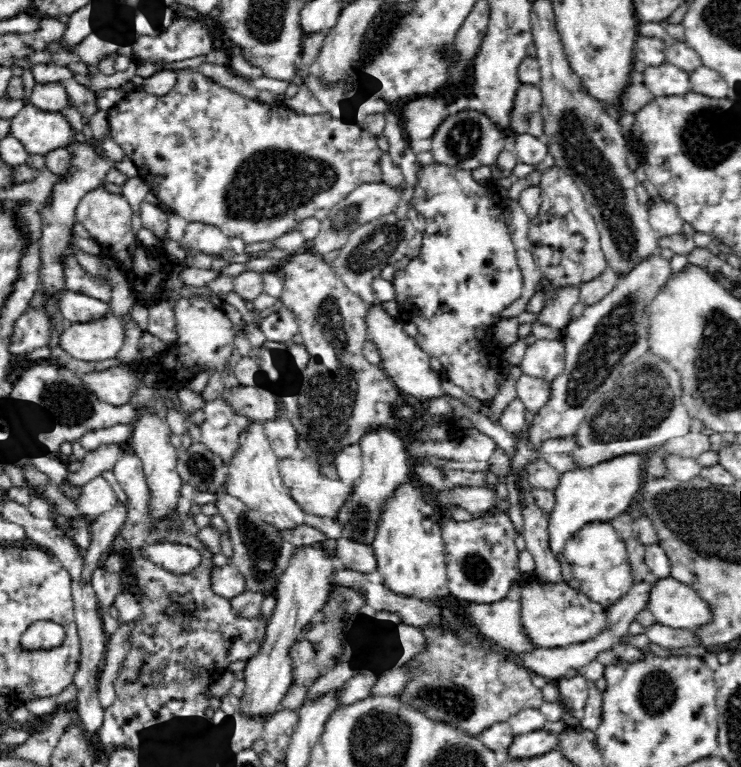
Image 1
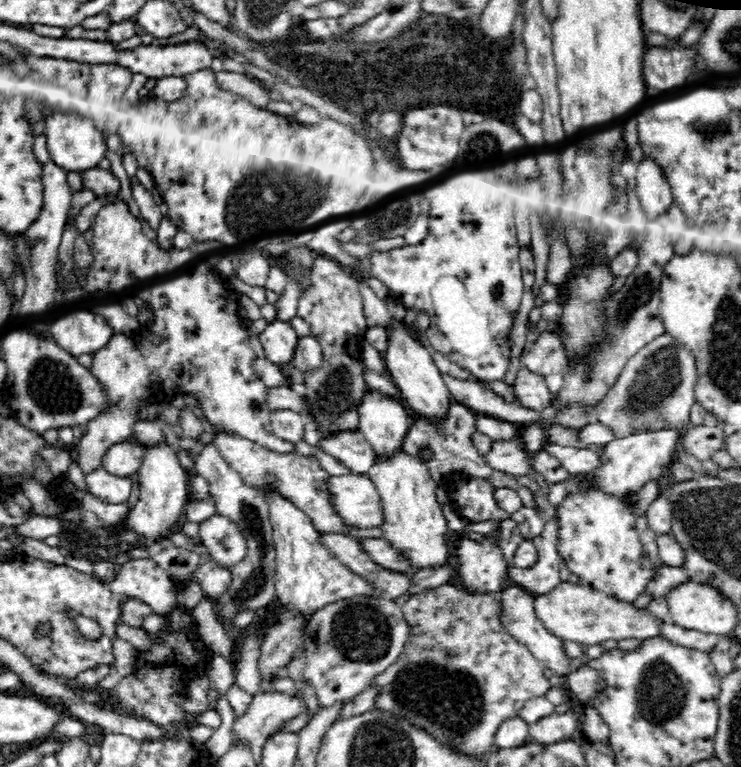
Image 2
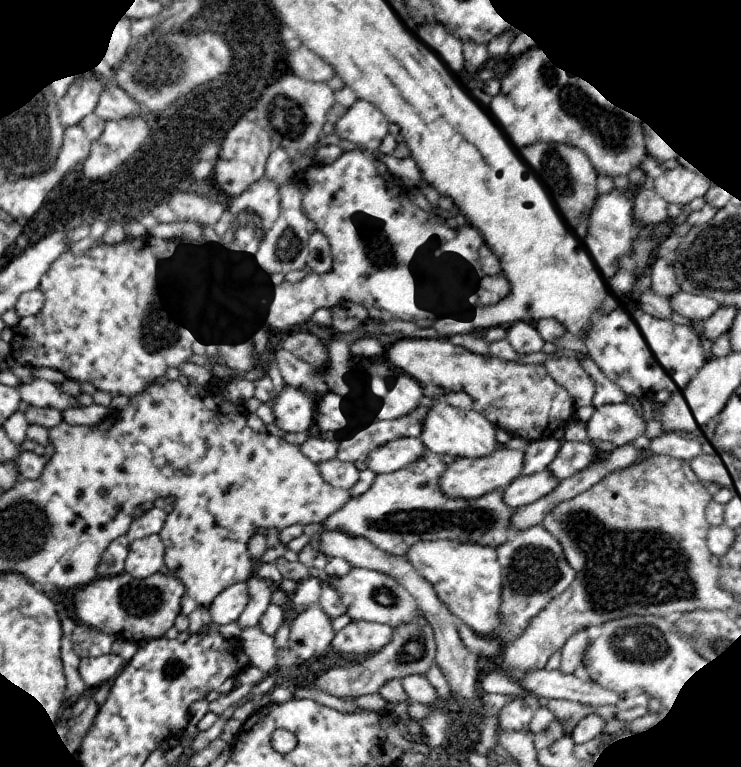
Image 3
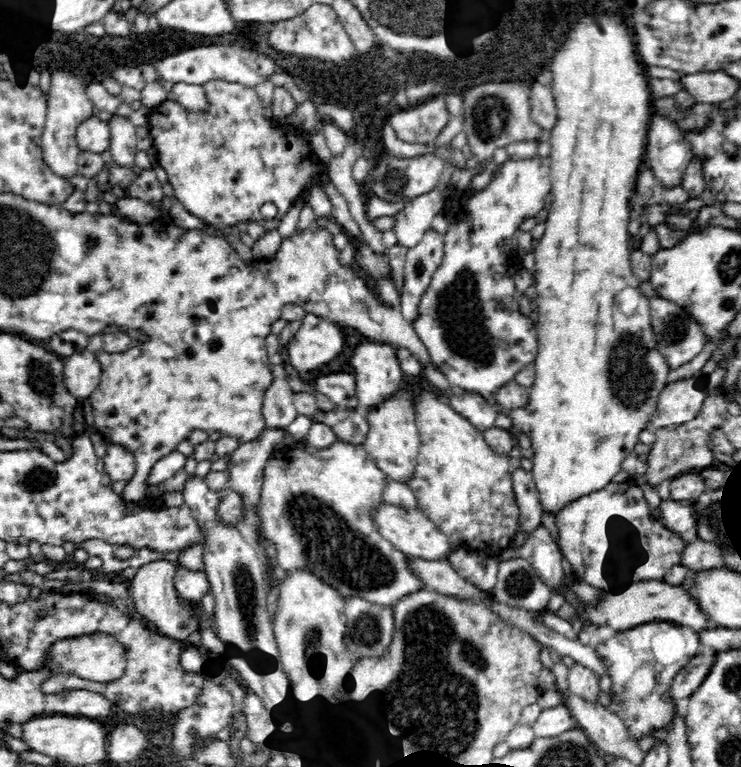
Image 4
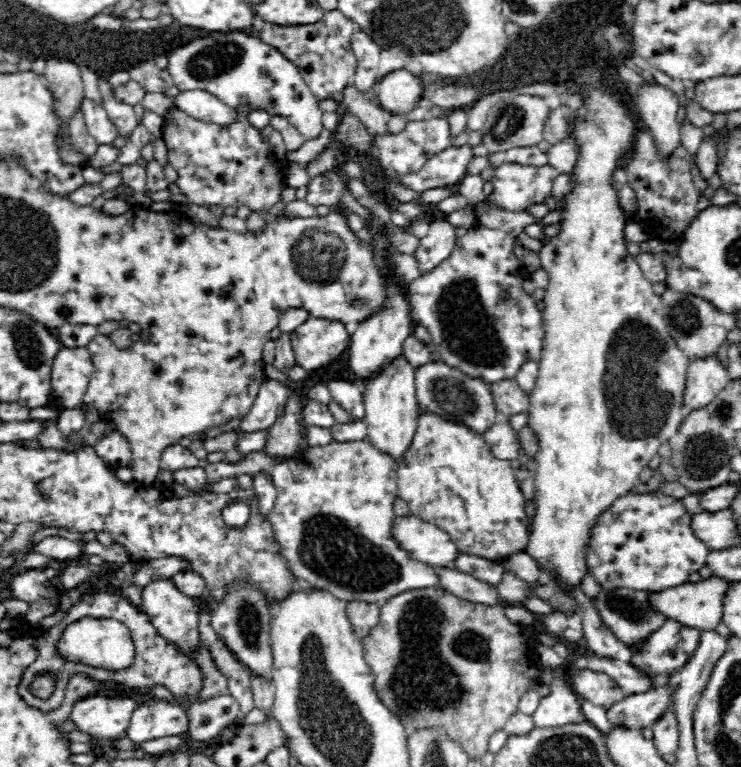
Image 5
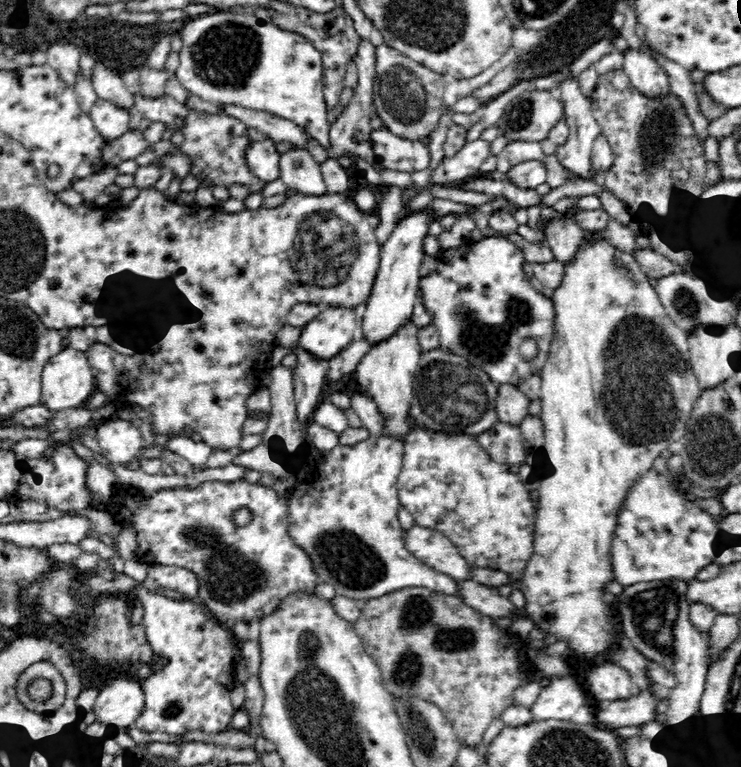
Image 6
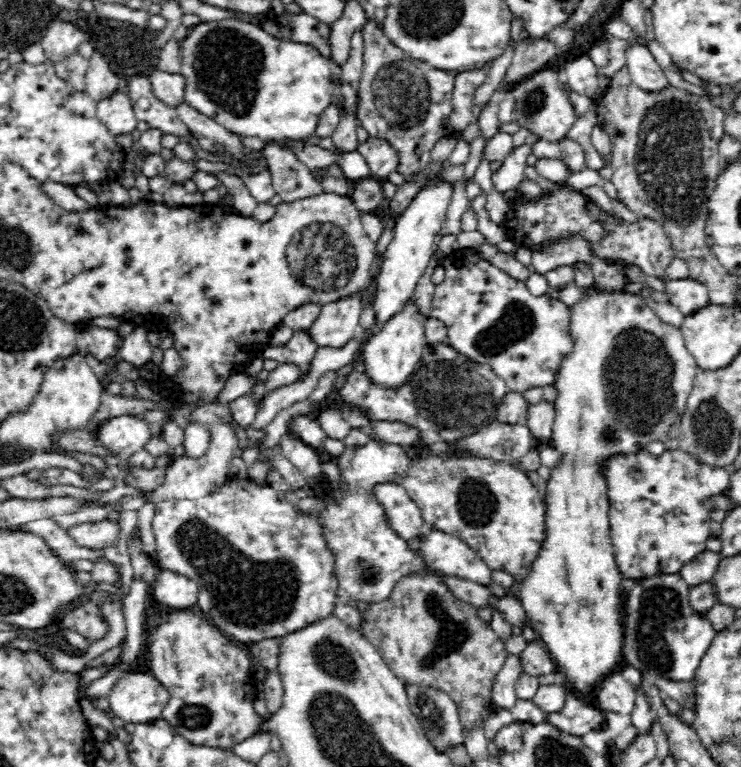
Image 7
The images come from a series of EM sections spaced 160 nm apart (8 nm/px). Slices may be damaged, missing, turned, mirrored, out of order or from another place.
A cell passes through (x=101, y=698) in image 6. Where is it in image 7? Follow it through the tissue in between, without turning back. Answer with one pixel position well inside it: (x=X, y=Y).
(x=137, y=698)

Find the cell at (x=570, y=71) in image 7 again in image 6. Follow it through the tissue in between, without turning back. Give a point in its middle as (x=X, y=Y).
(x=575, y=152)

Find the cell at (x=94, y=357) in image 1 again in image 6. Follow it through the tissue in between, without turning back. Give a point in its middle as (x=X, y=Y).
(x=68, y=380)

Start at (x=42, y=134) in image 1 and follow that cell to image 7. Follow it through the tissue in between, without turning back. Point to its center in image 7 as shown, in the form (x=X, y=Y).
(x=117, y=114)

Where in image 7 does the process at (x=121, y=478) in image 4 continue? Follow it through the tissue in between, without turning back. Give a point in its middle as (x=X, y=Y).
(x=123, y=437)

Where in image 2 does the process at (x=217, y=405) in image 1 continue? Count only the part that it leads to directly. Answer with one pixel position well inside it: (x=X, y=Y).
(x=302, y=478)

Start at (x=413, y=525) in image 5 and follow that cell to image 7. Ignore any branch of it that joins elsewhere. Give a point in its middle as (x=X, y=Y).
(x=444, y=552)

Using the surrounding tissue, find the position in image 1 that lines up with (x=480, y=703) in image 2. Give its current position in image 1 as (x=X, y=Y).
(x=476, y=711)

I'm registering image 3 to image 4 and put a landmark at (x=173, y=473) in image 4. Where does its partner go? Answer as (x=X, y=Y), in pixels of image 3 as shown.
(x=278, y=573)

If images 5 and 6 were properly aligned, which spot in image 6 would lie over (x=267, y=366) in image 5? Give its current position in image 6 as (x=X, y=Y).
(x=271, y=364)

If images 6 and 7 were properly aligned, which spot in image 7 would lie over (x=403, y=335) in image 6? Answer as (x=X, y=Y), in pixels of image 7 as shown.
(x=401, y=340)

